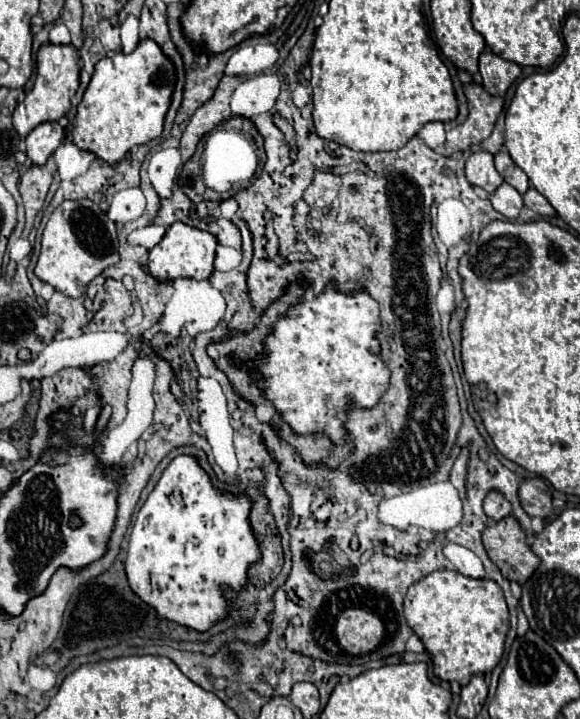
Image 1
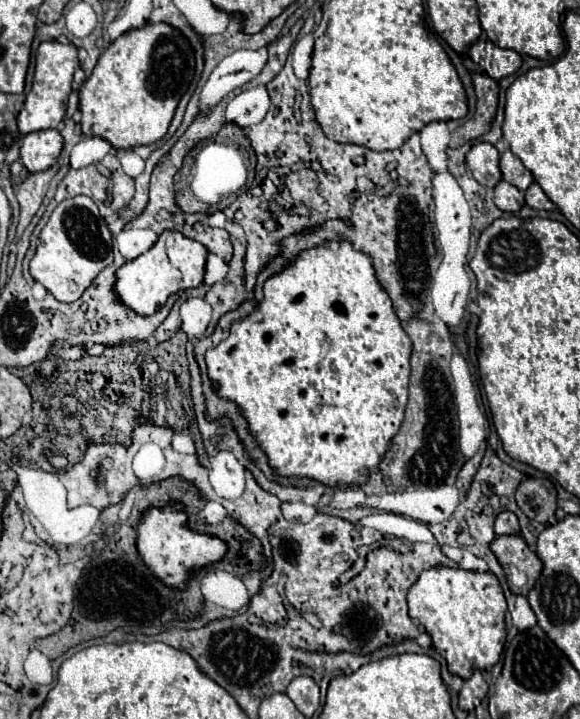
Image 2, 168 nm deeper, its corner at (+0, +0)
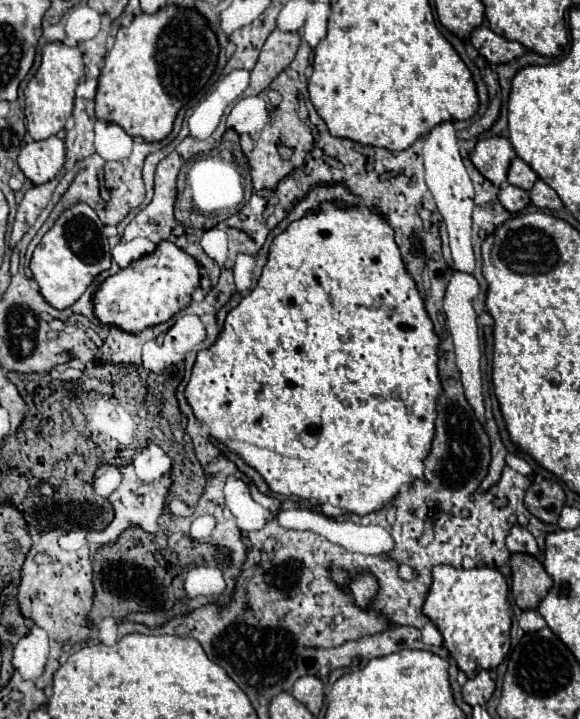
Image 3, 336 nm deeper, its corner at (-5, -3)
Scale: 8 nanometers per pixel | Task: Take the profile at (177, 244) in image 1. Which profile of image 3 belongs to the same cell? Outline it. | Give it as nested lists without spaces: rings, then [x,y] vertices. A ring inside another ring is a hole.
[[[162,242],[152,254],[142,256],[118,274],[106,278],[94,294],[94,312],[102,324],[142,332],[148,326],[170,320],[178,310],[190,304],[192,292],[200,286],[200,264],[172,242]]]

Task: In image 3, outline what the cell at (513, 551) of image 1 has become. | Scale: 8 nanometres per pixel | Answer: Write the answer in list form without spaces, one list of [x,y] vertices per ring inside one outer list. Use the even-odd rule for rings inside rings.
[[[516,552],[510,556],[512,598],[522,610],[536,608],[552,586],[550,574],[530,554]]]

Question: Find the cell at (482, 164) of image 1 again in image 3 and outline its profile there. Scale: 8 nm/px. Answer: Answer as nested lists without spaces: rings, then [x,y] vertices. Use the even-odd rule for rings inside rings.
[[[504,136],[480,140],[470,156],[476,170],[494,186],[502,186],[502,182],[506,182],[508,166],[514,158],[516,158],[516,152]]]

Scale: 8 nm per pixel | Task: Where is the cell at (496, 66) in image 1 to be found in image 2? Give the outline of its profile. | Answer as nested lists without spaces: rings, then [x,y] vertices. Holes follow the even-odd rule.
[[[485,37],[471,45],[469,55],[479,57],[479,67],[493,79],[503,79],[521,67],[521,55],[517,51],[501,49]]]

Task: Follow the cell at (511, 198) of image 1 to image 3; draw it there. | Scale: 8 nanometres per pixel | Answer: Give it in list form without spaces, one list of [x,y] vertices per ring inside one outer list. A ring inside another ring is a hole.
[[[502,184],[500,188],[500,194],[498,194],[498,200],[500,204],[508,210],[508,212],[520,212],[526,208],[526,204],[530,202],[528,198],[528,192],[524,192],[522,188],[518,186],[512,186],[512,184]]]

